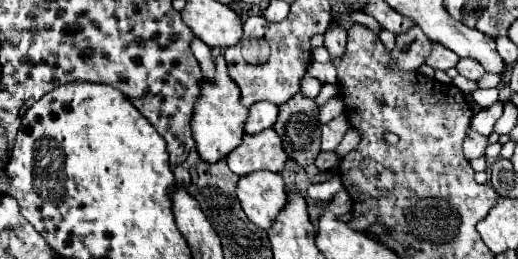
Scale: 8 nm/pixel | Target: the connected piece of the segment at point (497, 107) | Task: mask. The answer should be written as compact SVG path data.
M498 101L498 103L494 103L492 107L482 109L480 113L474 115L474 119L472 119L472 129L474 129L476 133L480 133L480 135L490 135L490 133L492 133L492 127L494 127L494 123L500 119L500 115L502 115L502 103Z

